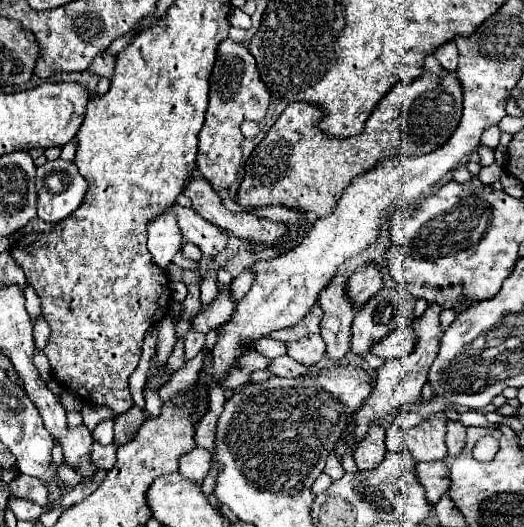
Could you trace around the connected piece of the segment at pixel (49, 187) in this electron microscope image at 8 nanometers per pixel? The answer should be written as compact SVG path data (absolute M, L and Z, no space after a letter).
M61 158L39 166L35 184L37 184L37 216L45 222L65 220L67 216L71 216L71 212L79 208L79 204L83 202L83 196L87 194L87 180L79 176L79 170L75 168L73 162L65 162Z

